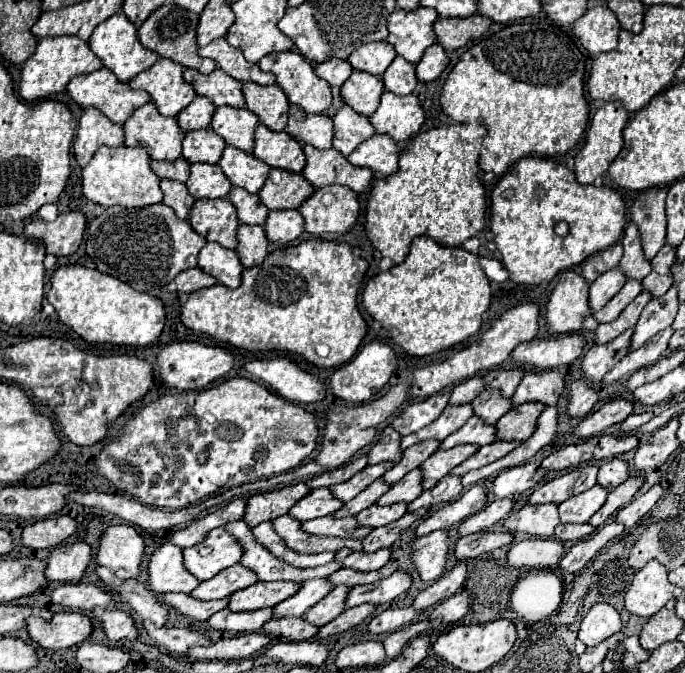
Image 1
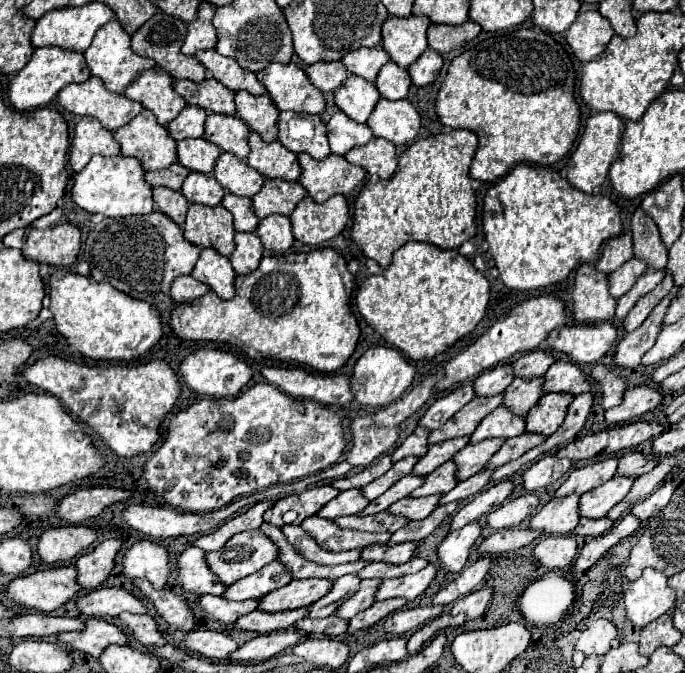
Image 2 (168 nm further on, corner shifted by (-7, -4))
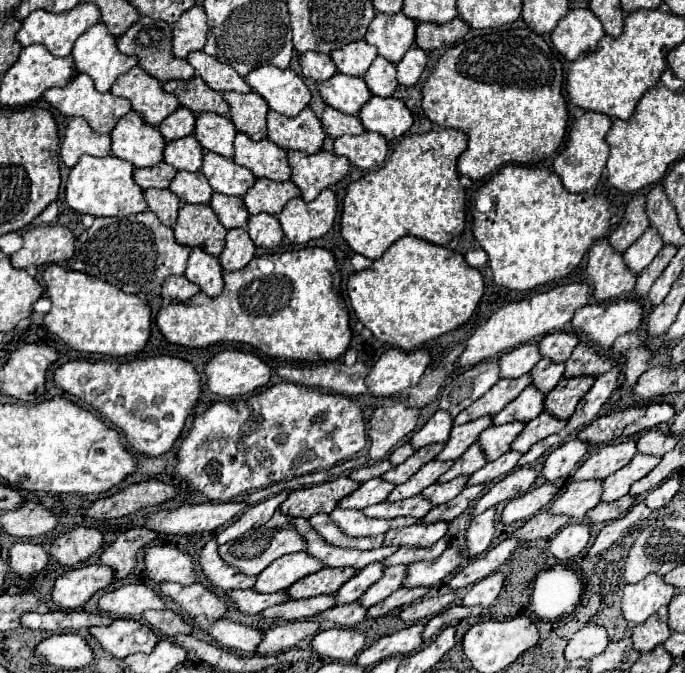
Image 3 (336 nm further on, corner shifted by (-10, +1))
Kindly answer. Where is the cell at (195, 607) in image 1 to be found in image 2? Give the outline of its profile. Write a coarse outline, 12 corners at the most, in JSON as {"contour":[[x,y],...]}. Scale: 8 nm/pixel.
{"contour":[[201,596],[199,604],[211,620],[235,624],[257,610],[259,600],[229,602]]}

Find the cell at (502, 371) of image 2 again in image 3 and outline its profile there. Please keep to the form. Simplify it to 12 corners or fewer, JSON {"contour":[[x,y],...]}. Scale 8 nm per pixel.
{"contour":[[522,345],[498,359],[500,379],[526,375],[540,361],[538,345]]}

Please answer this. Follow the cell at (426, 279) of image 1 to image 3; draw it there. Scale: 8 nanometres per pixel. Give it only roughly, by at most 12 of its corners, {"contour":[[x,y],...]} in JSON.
{"contour":[[398,239],[348,297],[404,351],[466,323],[482,273],[464,255]]}

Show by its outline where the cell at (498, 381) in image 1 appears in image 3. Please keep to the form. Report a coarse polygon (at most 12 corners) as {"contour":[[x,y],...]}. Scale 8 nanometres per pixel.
{"contour":[[558,331],[542,337],[538,351],[542,359],[564,363],[578,337]]}

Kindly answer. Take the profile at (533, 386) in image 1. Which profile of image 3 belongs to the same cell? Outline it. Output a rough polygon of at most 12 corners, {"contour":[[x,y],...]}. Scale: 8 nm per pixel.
{"contour":[[578,343],[564,377],[600,377],[614,367],[606,355]]}

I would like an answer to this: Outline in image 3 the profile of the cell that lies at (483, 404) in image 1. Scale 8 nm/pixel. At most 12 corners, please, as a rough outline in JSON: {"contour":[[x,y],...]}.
{"contour":[[540,359],[528,375],[534,387],[550,393],[564,365]]}

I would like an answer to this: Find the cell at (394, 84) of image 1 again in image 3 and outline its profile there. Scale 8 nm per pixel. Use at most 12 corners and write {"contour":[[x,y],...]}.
{"contour":[[378,57],[362,77],[372,95],[398,87],[396,65]]}

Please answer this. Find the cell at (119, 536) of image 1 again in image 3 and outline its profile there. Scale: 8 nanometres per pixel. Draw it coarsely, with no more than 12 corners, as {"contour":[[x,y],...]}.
{"contour":[[166,543],[146,547],[144,575],[192,585],[192,559]]}

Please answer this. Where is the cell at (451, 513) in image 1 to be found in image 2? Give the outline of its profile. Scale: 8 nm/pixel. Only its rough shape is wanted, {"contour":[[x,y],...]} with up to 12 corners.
{"contour":[[497,482],[465,504],[451,530],[485,516],[513,492],[513,482]]}

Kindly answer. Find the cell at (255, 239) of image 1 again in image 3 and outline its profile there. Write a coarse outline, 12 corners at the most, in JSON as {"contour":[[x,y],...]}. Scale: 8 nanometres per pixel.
{"contour":[[230,229],[218,257],[224,271],[244,269],[256,255],[246,229]]}

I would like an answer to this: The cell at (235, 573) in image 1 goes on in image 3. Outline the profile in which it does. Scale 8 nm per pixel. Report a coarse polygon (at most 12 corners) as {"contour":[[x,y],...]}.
{"contour":[[308,553],[272,561],[254,583],[254,591],[282,591],[322,569]]}

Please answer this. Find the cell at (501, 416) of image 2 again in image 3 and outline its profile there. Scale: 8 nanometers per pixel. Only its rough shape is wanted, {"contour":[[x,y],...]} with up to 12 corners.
{"contour":[[528,385],[492,425],[528,423],[544,409],[544,393]]}

